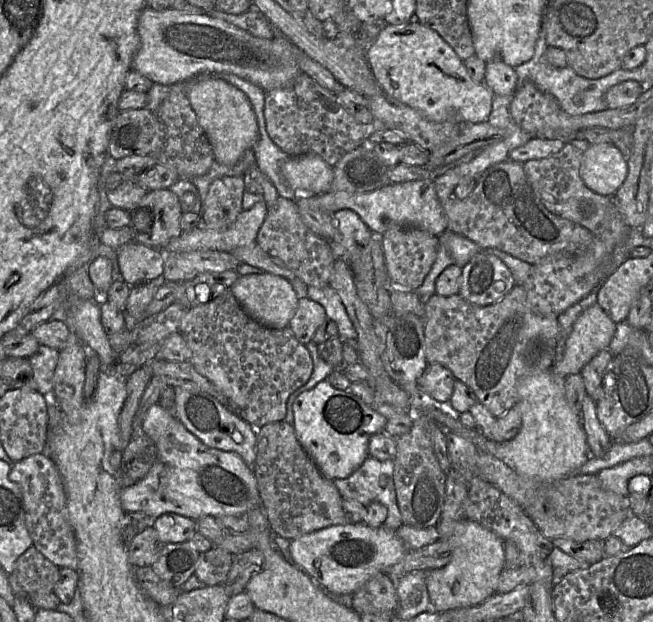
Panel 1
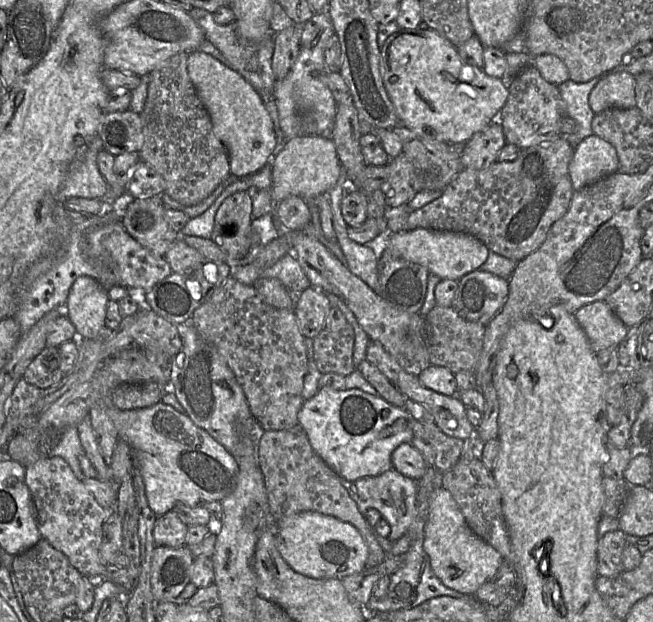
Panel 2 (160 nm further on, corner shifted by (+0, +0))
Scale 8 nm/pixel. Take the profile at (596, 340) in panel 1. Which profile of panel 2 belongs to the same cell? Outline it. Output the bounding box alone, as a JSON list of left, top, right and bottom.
[574,300,629,354]

